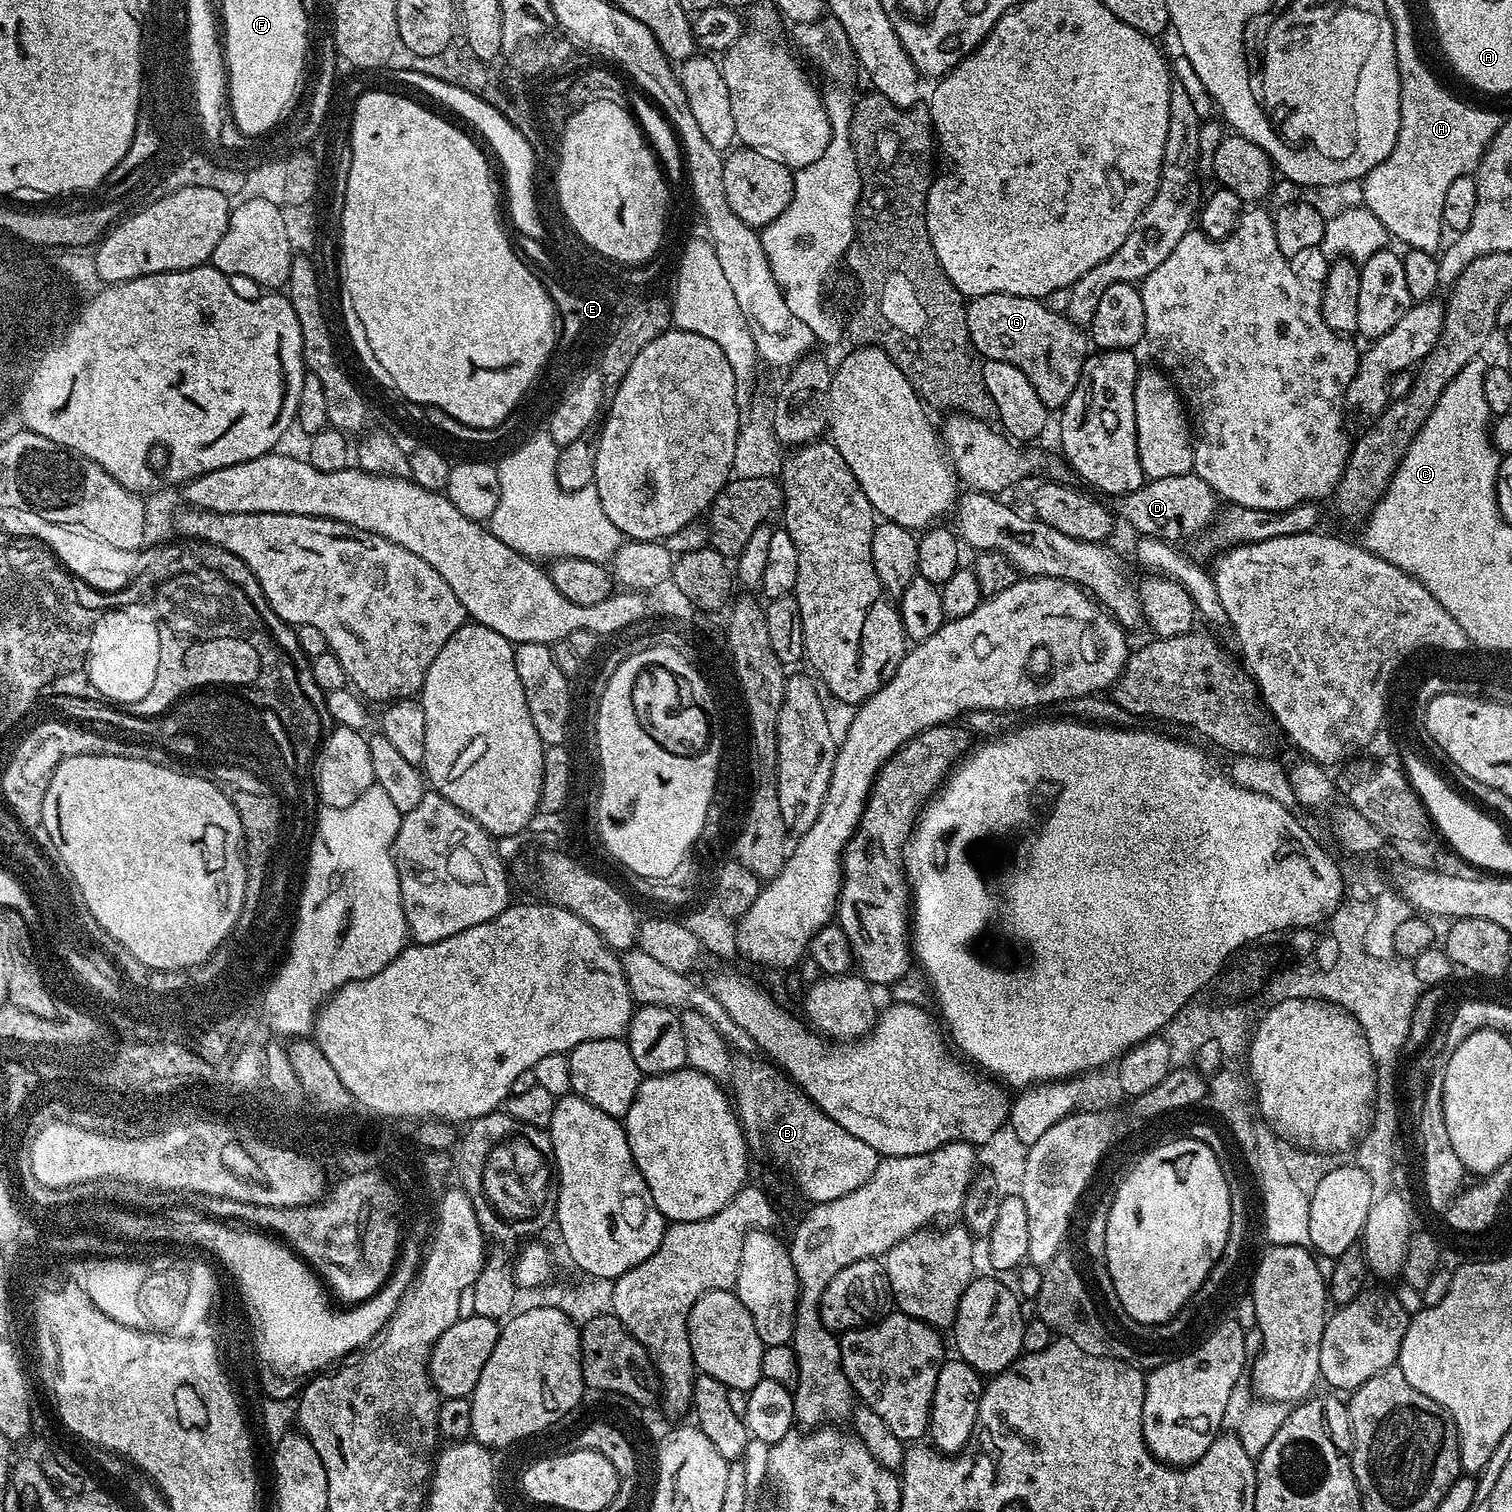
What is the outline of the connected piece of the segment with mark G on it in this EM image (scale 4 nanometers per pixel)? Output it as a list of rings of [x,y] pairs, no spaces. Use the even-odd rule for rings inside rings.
[[[1001,292],[974,296],[967,301],[966,326],[973,348],[984,360],[1018,366],[1044,405],[1060,410],[1078,386],[1082,366],[1090,355],[1090,340],[1063,311],[1055,312],[1044,304],[1040,298]]]

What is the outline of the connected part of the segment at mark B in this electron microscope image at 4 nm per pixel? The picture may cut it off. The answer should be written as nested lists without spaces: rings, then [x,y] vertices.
[[[752,1054],[737,1055],[730,1069],[730,1096],[749,1149],[781,1164],[797,1190],[812,1204],[834,1202],[834,1198],[842,1198],[842,1194],[870,1182],[882,1159],[880,1153],[866,1146],[862,1138],[854,1138],[850,1130],[842,1130],[767,1059],[756,1058]]]

